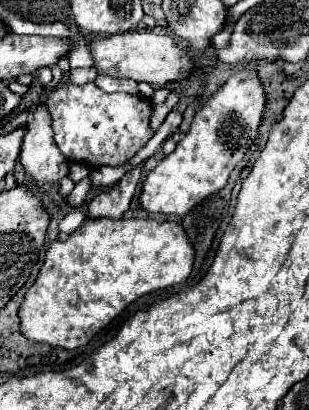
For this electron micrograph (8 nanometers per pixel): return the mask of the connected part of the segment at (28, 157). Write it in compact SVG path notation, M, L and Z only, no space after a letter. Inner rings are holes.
M37 104L33 120L27 124L21 146L21 164L37 186L43 186L45 180L55 184L69 172L67 158L53 140L51 116L43 104Z

